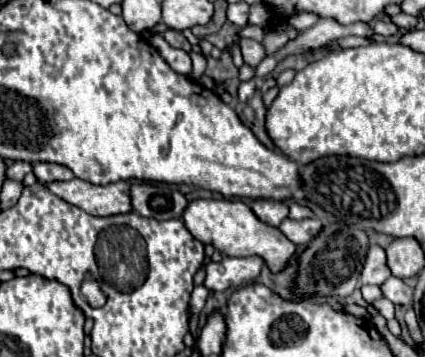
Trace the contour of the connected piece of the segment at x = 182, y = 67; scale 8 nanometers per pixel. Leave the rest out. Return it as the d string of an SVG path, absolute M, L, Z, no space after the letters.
M156 35L152 41L150 41L152 47L156 47L160 51L160 55L164 57L164 61L180 75L192 75L192 61L190 61L190 55L184 51L184 49L174 49L170 47L162 35Z

